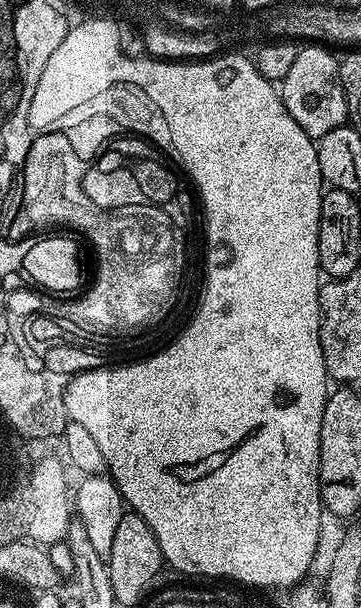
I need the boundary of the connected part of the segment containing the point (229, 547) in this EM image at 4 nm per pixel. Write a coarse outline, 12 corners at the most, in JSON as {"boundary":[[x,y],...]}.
{"boundary":[[56,46],[28,122],[190,168],[210,292],[68,384],[186,576],[289,590],[322,532],[318,145],[254,62]]}

